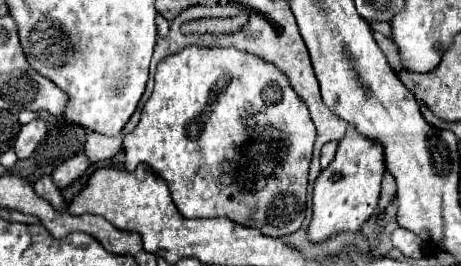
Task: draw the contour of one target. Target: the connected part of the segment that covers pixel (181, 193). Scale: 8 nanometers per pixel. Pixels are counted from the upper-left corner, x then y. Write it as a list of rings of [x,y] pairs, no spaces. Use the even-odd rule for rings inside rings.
[[[185,47],[157,65],[155,89],[149,101],[143,105],[141,121],[125,137],[123,149],[127,171],[134,171],[138,163],[143,161],[167,181],[173,203],[183,217],[227,217],[239,225],[261,229],[265,235],[285,237],[301,229],[305,221],[313,143],[315,125],[309,117],[307,105],[295,93],[287,75],[283,75],[279,67],[273,67],[273,63],[261,59],[259,55],[251,55],[233,47]],[[255,133],[269,135],[275,141],[279,139],[285,149],[281,149],[281,161],[275,173],[257,183],[257,189],[247,191],[237,181],[235,169],[241,163],[243,149],[251,143]]]

